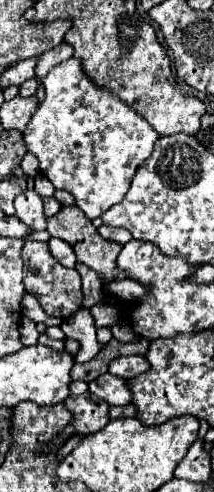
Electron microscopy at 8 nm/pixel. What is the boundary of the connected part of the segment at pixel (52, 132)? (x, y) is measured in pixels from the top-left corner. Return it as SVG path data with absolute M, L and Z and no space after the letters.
M68 58L54 66L46 78L42 80L46 98L38 106L36 114L32 116L26 132L24 142L26 148L40 160L42 174L54 184L58 190L66 190L76 198L76 206L90 218L102 216L106 210L110 210L114 204L118 204L136 174L136 168L150 158L154 150L154 142L160 138L158 132L136 112L132 110L124 100L114 96L108 90L102 90L98 84L94 84L88 74L82 68L82 60Z

